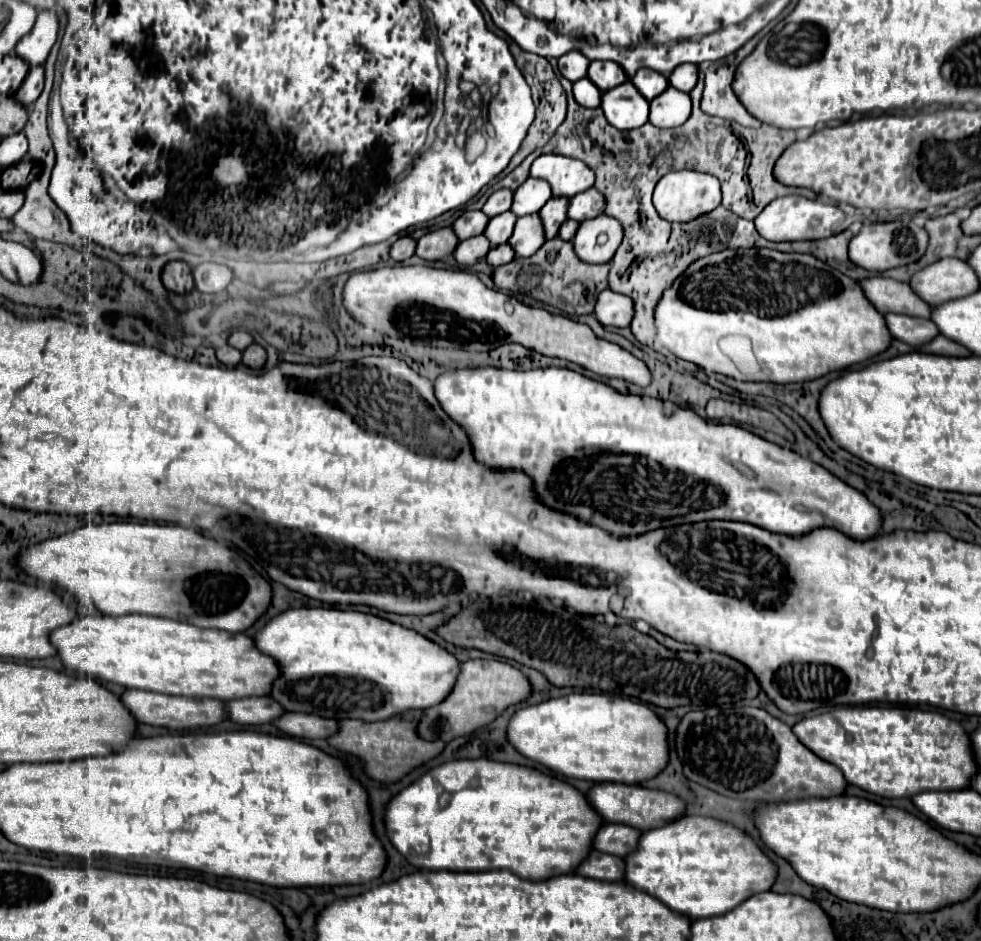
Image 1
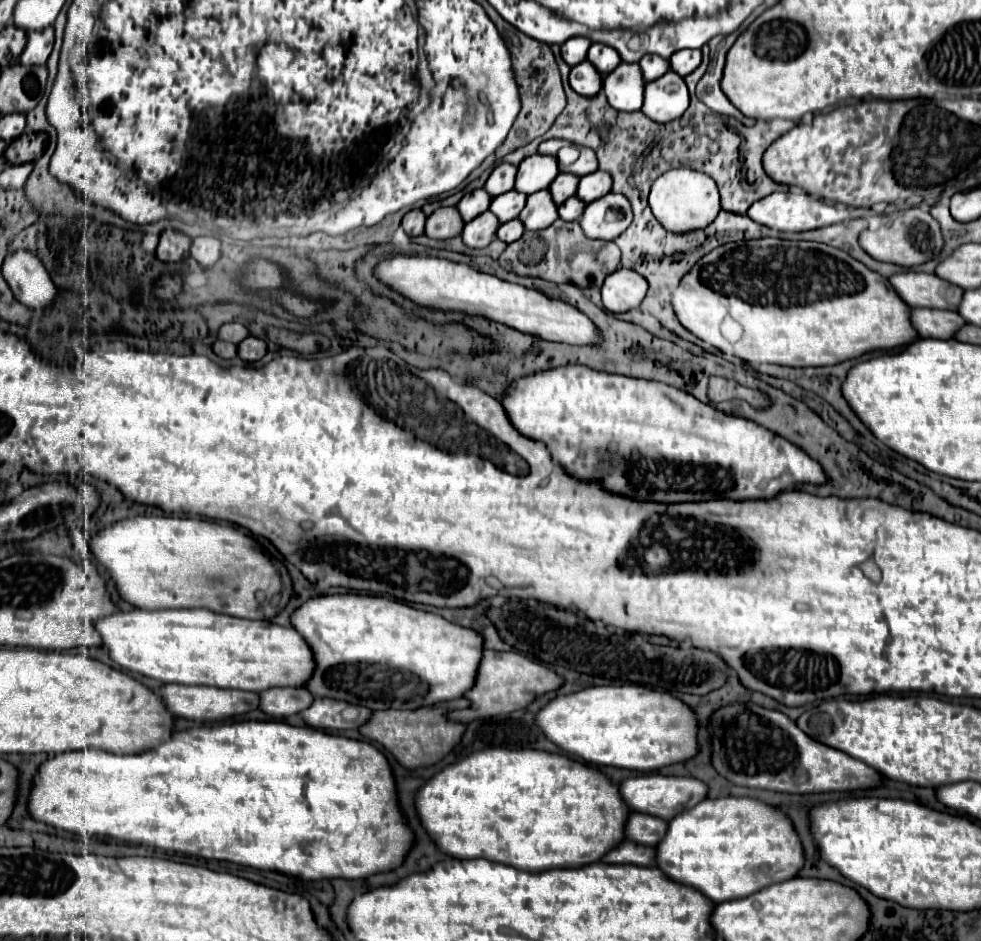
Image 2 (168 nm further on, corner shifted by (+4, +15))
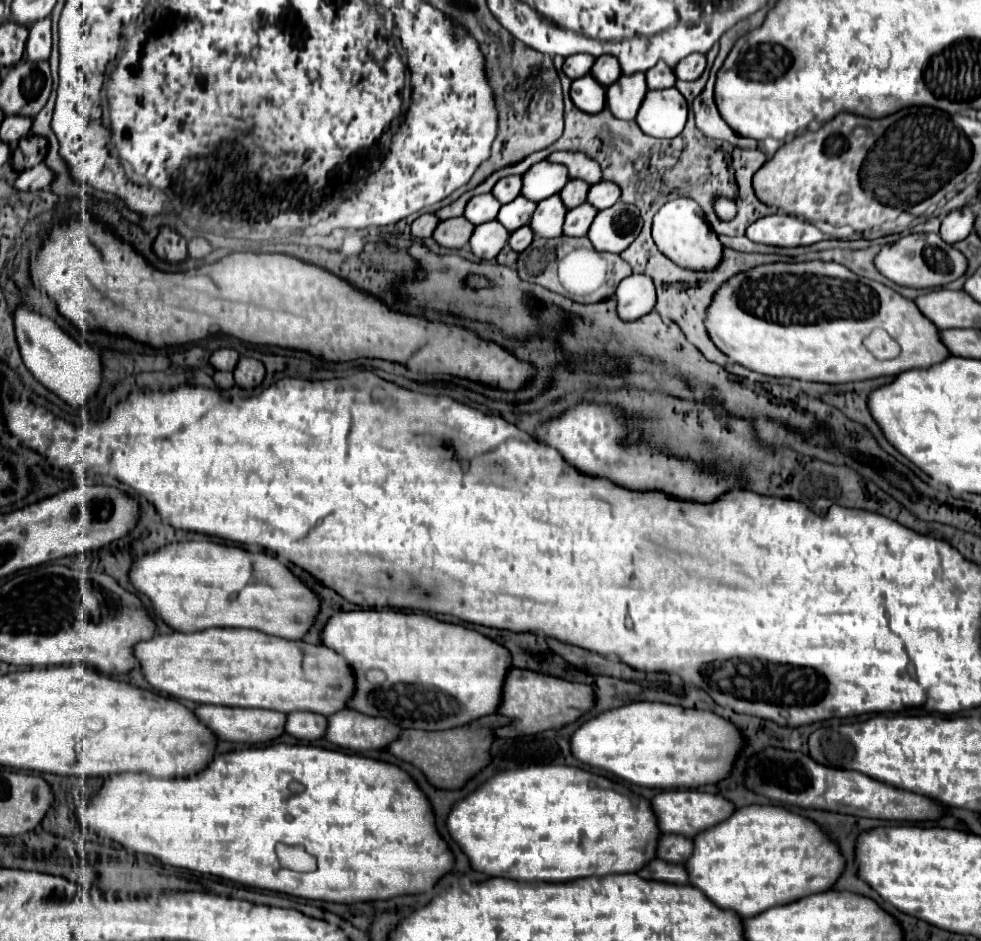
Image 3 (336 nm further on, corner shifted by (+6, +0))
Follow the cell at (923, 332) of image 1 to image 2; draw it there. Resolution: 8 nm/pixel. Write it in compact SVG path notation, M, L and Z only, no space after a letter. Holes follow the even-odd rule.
M928 307L910 309L910 323L920 337L934 339L950 339L954 335L954 329L958 329L958 325L964 325L958 313Z

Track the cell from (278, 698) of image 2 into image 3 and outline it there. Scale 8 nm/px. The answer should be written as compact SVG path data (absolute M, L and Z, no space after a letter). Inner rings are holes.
M292 712L288 714L286 722L286 732L300 738L300 740L320 740L326 736L328 730L328 718L322 714L312 714L312 712Z

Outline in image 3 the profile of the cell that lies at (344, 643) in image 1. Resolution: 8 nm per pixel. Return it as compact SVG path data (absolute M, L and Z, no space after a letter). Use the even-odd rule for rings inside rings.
M394 610L338 612L330 618L322 634L324 646L344 656L356 672L356 694L350 708L368 716L382 716L400 728L448 730L466 726L488 714L496 714L502 702L506 672L512 668L510 652L498 642L460 624L440 622L428 614L404 614Z

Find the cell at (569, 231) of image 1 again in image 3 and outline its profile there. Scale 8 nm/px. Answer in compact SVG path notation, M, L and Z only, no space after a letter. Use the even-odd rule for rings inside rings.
M588 202L580 204L578 208L568 210L566 222L564 222L564 234L566 236L586 236L596 214L598 214L598 210Z

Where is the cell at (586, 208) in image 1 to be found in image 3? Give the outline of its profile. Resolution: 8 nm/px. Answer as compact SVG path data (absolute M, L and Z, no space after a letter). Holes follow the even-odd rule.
M602 180L602 182L598 182L596 186L590 188L588 202L592 206L596 206L598 210L604 210L604 208L614 206L620 200L620 194L622 194L622 190L614 182L604 182Z

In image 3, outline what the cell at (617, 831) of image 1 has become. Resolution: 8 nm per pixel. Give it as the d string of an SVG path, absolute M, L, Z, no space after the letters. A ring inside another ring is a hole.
M662 834L660 846L658 846L658 858L666 862L686 864L686 860L694 852L694 840L680 834Z

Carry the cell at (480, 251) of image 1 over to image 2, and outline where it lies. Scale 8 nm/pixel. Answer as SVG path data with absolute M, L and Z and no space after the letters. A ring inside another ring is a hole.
M484 211L474 221L464 225L462 241L464 241L464 245L468 245L472 249L482 249L482 247L486 247L494 239L498 227L500 227L500 223L494 217L494 213Z

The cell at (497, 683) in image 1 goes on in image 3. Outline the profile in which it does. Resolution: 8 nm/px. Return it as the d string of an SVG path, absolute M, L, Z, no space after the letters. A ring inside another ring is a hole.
M512 668L506 674L504 696L502 696L502 704L500 704L498 712L508 718L516 718L518 722L514 726L518 730L522 730L526 734L538 734L544 730L558 730L558 728L564 728L564 726L576 722L582 714L592 710L594 704L596 704L594 690L586 684L566 682L562 678L542 674L542 672Z

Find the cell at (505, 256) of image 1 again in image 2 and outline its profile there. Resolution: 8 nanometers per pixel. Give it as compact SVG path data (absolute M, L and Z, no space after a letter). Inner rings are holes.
M514 219L514 221L502 223L502 225L498 227L498 231L496 231L496 237L498 237L500 241L504 241L504 243L512 243L512 241L518 241L518 239L522 237L522 233L524 233L522 223L520 223L518 219Z

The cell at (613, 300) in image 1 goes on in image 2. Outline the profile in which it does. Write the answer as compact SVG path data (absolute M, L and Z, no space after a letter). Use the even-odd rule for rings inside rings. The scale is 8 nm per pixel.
M616 269L602 285L602 303L610 313L626 313L636 309L646 295L646 279L632 269Z

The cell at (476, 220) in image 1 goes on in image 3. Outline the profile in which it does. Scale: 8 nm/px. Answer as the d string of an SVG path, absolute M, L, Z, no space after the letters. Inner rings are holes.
M480 194L480 196L474 196L474 198L468 202L464 216L466 216L472 224L478 226L478 224L490 222L492 218L496 218L500 206L502 206L502 204L500 204L492 194Z

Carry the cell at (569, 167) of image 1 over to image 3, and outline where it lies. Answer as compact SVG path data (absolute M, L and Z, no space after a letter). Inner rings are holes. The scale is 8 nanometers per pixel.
M570 150L554 152L548 156L548 160L564 164L570 172L570 178L582 178L582 180L588 180L590 184L596 184L602 180L600 164L590 156L586 156L584 152L570 152Z

